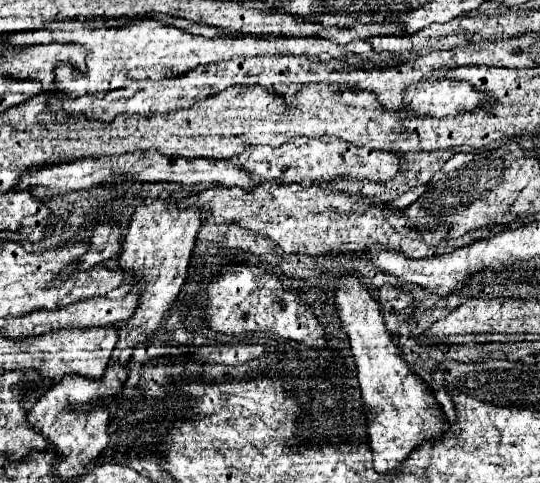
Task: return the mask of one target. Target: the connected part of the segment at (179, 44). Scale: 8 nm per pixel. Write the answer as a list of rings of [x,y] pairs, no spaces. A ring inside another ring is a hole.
[[[73,18],[67,22],[65,28],[51,30],[51,42],[61,44],[81,44],[87,50],[87,70],[81,72],[79,68],[71,64],[59,64],[55,68],[55,80],[53,86],[57,92],[79,98],[83,94],[95,94],[95,92],[109,92],[117,88],[125,88],[133,80],[163,80],[173,78],[183,72],[189,72],[201,64],[211,64],[239,58],[239,56],[259,56],[259,54],[293,54],[293,56],[307,56],[315,58],[321,54],[329,54],[333,58],[340,58],[347,52],[353,52],[357,56],[371,56],[373,63],[380,64],[389,60],[391,54],[377,54],[373,52],[371,44],[365,40],[351,42],[343,46],[343,52],[339,45],[323,38],[275,38],[275,36],[217,36],[217,38],[203,38],[195,36],[187,30],[167,26],[157,18],[125,18],[123,26],[111,28],[105,26],[99,18]]]

